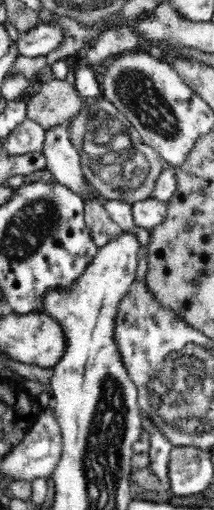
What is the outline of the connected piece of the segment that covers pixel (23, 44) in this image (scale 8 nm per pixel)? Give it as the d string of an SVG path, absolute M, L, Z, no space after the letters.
M58 16L55 21L38 22L32 29L21 33L16 41L20 56L38 57L50 55L64 43L64 29L58 23Z

